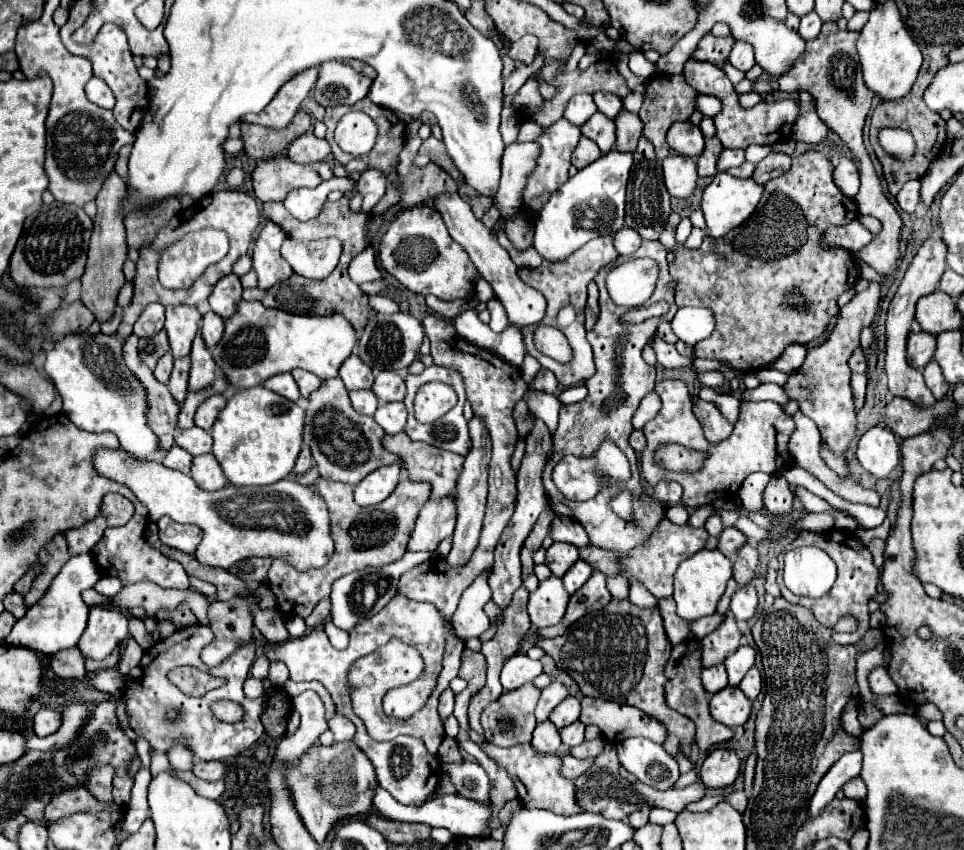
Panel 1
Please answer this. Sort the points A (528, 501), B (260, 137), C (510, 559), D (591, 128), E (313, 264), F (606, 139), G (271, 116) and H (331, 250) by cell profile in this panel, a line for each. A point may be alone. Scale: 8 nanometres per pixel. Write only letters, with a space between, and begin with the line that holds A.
A C
B
D F
E H
G

